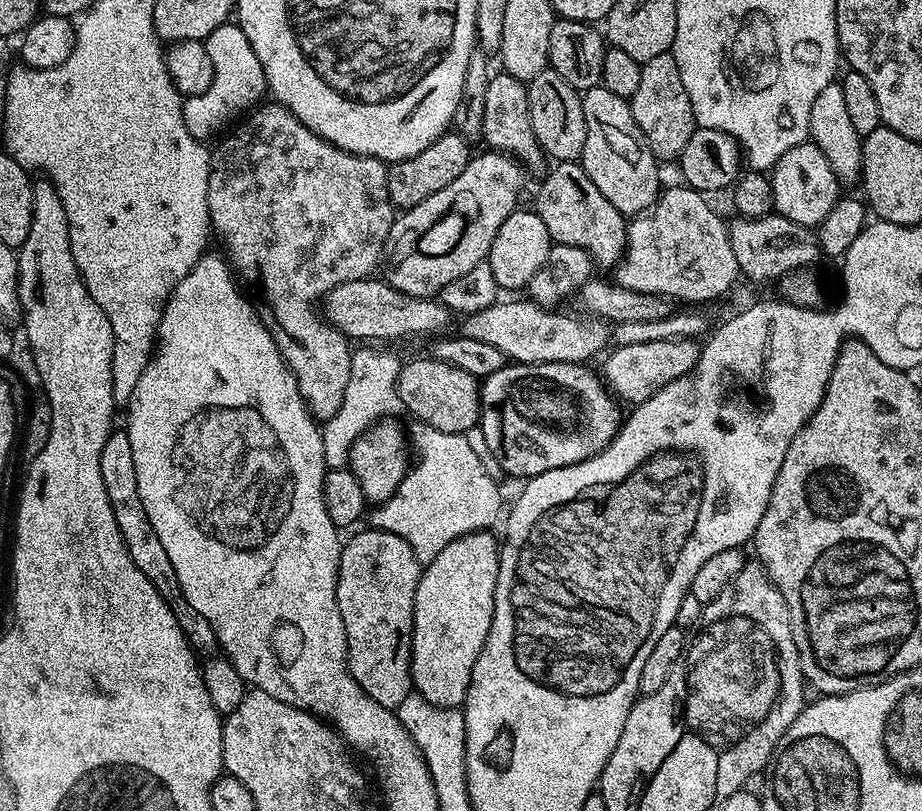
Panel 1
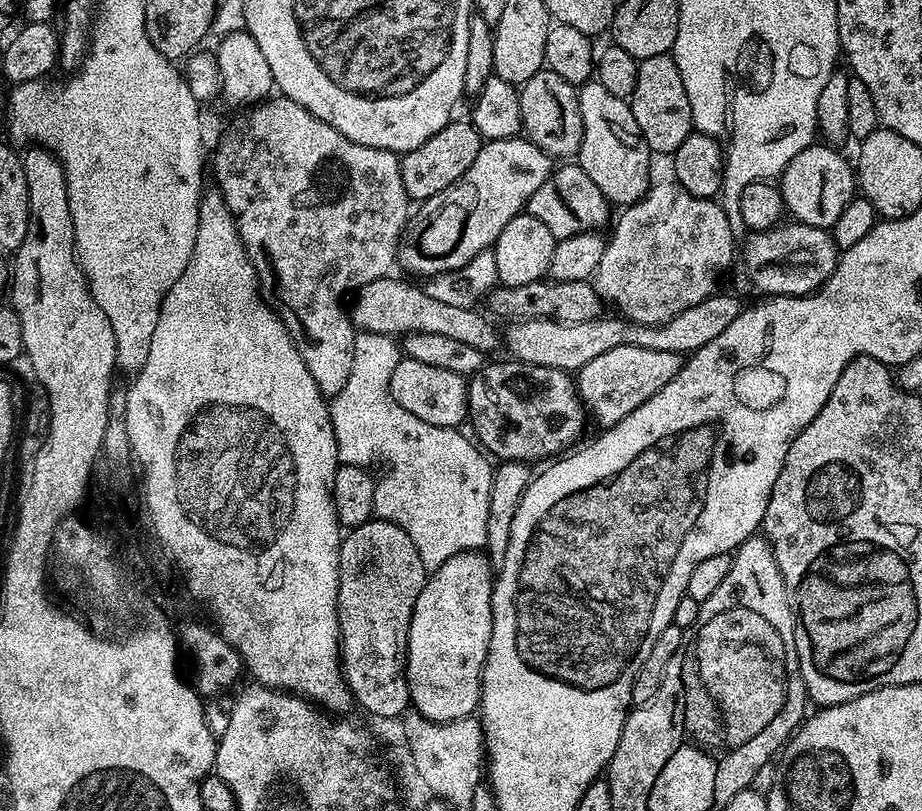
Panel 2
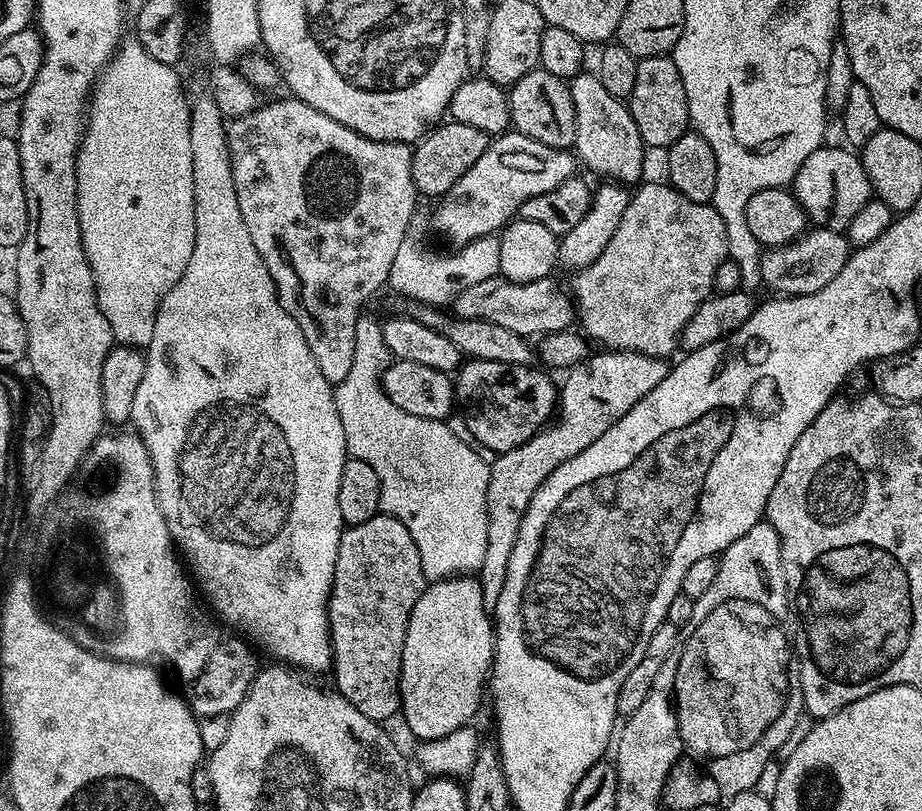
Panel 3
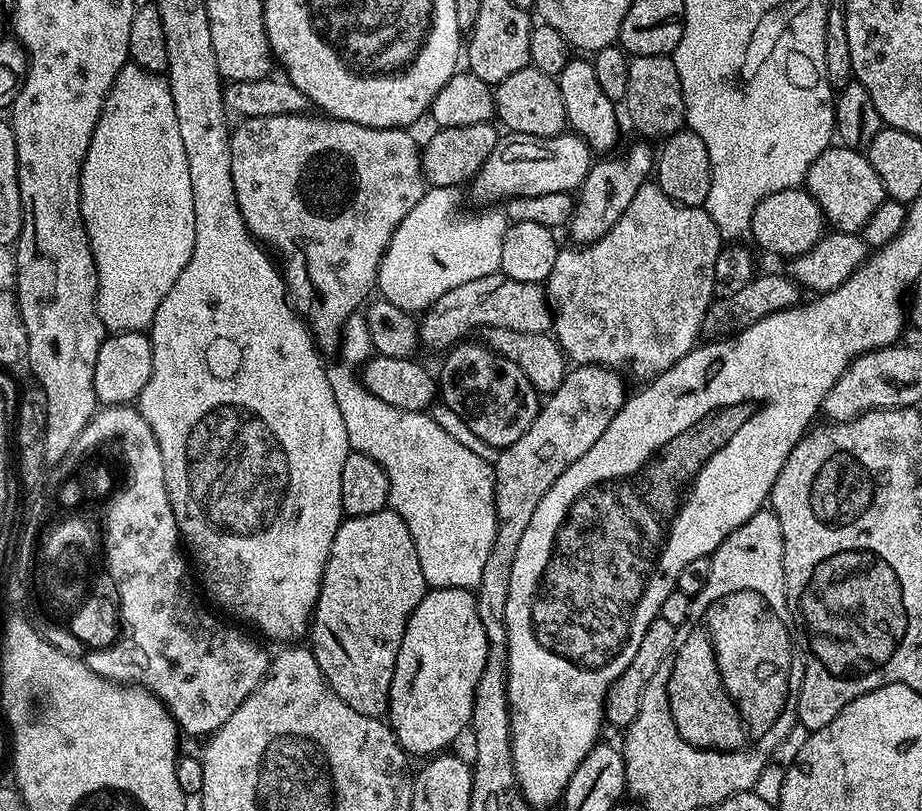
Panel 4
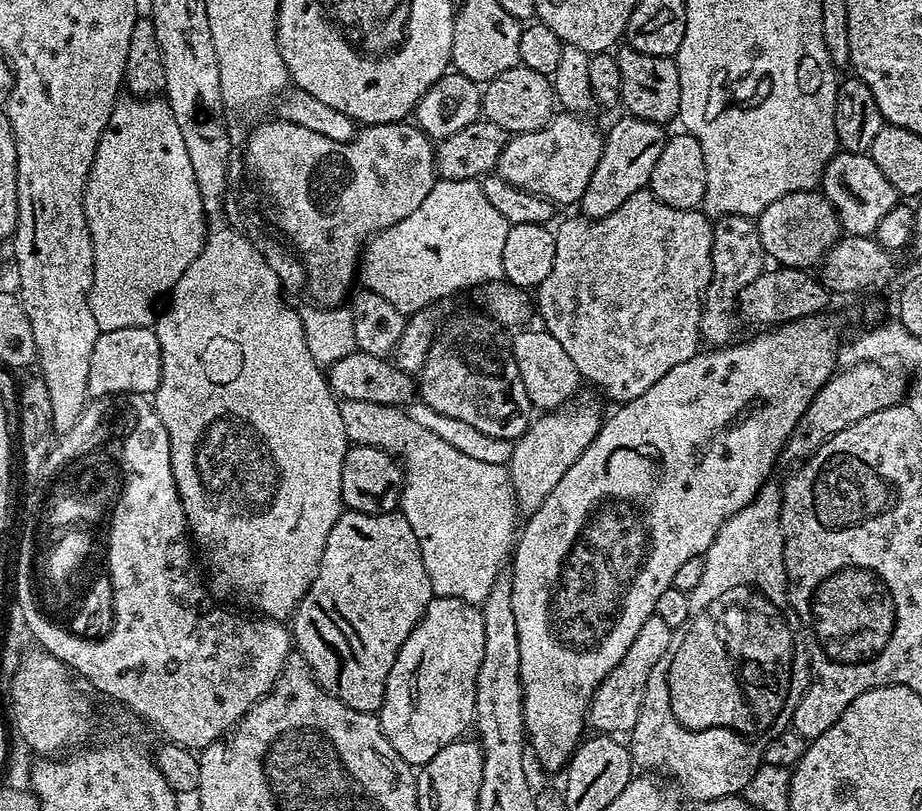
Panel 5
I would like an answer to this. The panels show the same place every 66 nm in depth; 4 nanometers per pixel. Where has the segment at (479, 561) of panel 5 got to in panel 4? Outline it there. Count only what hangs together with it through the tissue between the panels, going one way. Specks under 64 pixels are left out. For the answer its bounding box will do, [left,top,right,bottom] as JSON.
[331,372,496,589]

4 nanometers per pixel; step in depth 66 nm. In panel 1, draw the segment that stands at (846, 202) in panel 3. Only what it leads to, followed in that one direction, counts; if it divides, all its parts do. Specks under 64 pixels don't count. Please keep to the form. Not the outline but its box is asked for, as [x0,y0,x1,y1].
[770,142,842,229]

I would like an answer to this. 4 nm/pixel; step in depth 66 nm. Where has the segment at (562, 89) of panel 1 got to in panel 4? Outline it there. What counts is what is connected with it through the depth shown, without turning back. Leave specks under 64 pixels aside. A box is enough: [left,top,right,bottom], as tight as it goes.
[495,66,568,136]

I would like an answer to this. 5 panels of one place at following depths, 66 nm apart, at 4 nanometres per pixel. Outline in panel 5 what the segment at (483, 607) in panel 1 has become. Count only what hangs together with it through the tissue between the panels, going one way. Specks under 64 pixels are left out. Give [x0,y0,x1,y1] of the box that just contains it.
[378,596,486,766]

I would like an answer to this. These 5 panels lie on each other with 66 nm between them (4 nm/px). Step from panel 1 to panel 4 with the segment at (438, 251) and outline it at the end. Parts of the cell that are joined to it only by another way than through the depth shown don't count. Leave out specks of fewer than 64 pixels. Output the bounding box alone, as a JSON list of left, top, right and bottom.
[470,132,594,202]

